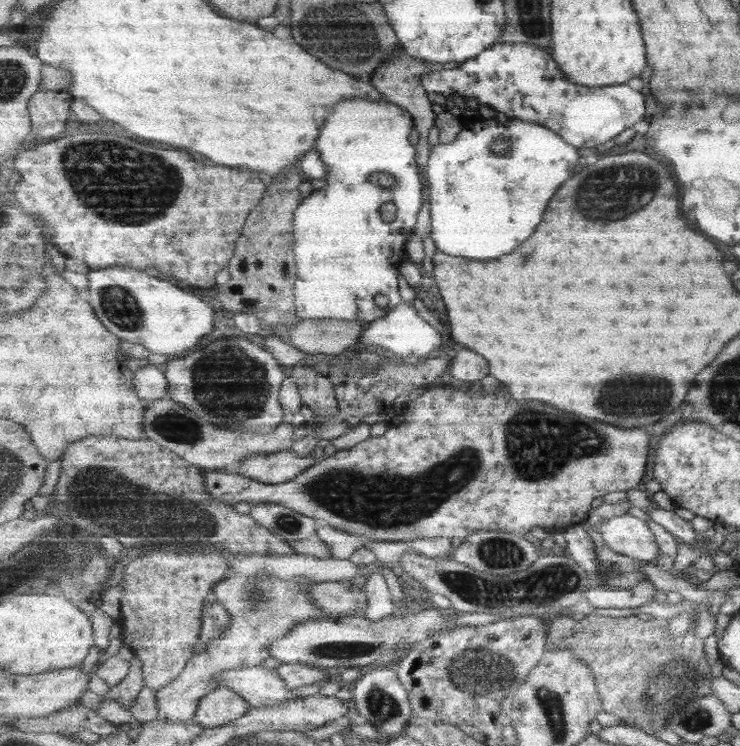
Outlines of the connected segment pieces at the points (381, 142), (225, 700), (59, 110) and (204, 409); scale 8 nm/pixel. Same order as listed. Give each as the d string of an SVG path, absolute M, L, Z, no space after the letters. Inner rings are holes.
M350 98L338 104L334 112L330 112L330 120L326 120L322 140L318 140L316 148L330 168L328 186L324 190L314 190L303 200L297 212L297 304L300 319L332 318L374 322L404 302L400 292L399 267L409 254L408 240L414 234L424 202L417 146L413 144L416 127L417 122L412 113L387 100L378 102ZM374 172L388 172L396 177L398 184L391 187L378 186L370 180ZM390 202L398 204L397 217L393 223L386 223L382 220L382 208Z
M217 688L200 702L195 720L206 729L216 728L242 719L251 708L241 693L234 692L232 688Z
M39 91L30 102L34 132L42 138L60 139L73 124L75 98L67 91Z
M225 336L206 346L198 346L188 352L188 356L168 360L165 366L172 399L185 404L198 416L218 424L220 428L237 428L241 432L272 434L284 424L285 405L281 401L281 390L285 386L289 372L279 364L268 348L255 344L248 336Z

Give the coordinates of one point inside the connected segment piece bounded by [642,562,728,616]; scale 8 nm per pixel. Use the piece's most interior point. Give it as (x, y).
(662, 580)

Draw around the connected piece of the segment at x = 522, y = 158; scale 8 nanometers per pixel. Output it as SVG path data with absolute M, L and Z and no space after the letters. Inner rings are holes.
M474 98L474 122L459 111L460 119L466 123L464 130L451 144L437 144L431 152L429 182L431 183L431 237L440 251L452 256L472 258L472 260L494 260L506 254L512 254L520 248L538 228L544 218L544 212L560 190L562 184L574 178L574 168L580 164L580 150L554 129L543 124L532 124L518 118L508 118L508 124L502 124L496 117L484 118L480 112L480 103ZM498 139L513 140L511 159L497 156L493 144Z

